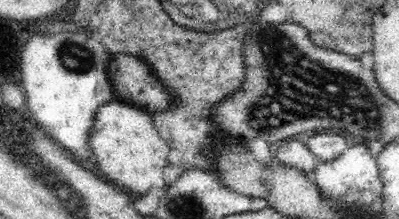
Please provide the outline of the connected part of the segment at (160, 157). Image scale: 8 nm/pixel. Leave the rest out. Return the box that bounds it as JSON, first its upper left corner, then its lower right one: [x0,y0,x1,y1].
[88,98,170,194]

